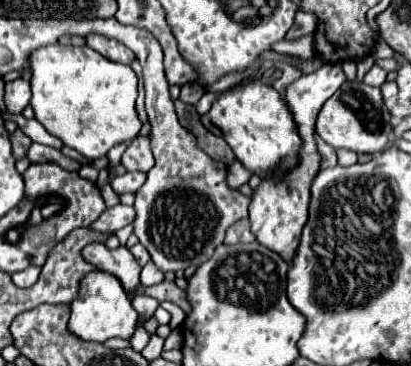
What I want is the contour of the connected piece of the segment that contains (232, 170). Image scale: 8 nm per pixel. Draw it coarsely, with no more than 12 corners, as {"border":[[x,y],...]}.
{"border":[[240,161],[228,167],[228,185],[238,189],[250,173]]}

